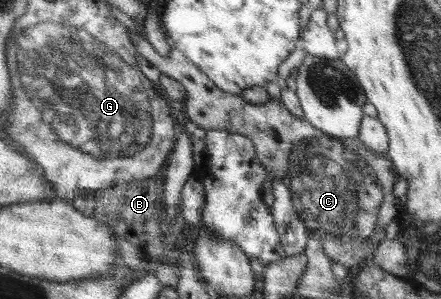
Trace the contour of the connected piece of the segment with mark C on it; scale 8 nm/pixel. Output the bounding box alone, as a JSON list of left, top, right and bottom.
[131,32,398,269]

